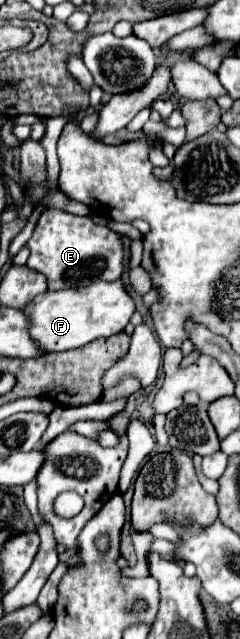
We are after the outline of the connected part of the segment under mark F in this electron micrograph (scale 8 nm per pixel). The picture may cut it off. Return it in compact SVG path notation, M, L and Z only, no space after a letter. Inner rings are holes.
M93 282L85 288L73 290L47 290L27 302L23 308L29 318L29 336L43 352L65 352L73 348L81 348L97 338L119 334L127 324L131 314L135 312L135 302L125 292L123 282Z

